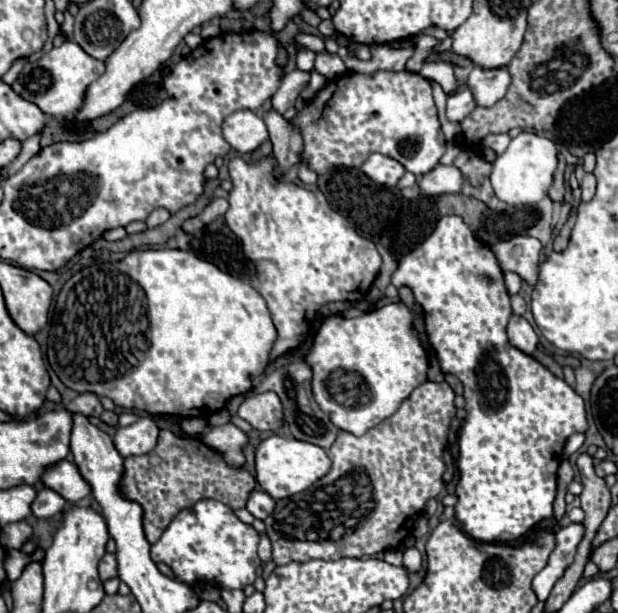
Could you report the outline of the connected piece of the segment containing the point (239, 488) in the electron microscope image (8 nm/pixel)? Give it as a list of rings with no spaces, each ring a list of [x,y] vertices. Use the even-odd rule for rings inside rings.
[[[169,429],[159,433],[159,443],[151,453],[125,459],[123,479],[119,481],[123,499],[131,499],[143,507],[143,531],[151,545],[159,541],[179,511],[193,507],[199,499],[217,499],[237,511],[247,505],[255,487],[257,481],[245,467],[231,467],[223,463],[223,455],[211,451],[201,439],[177,437]]]

